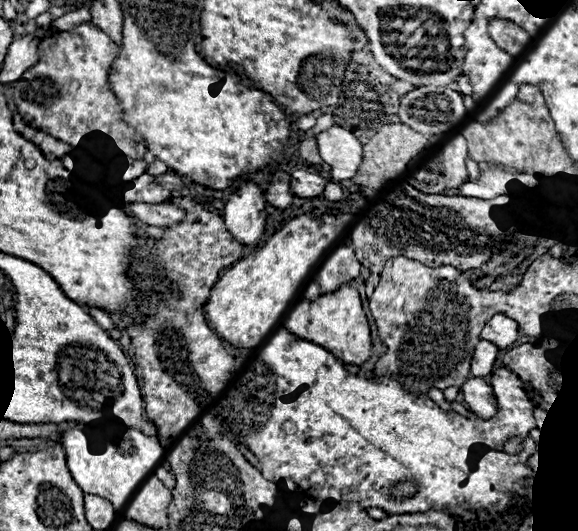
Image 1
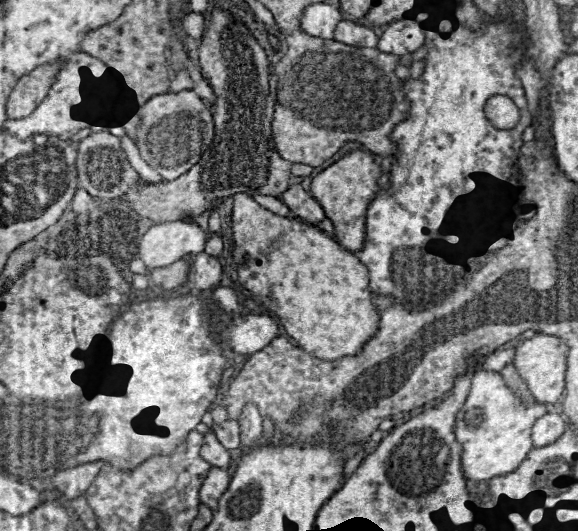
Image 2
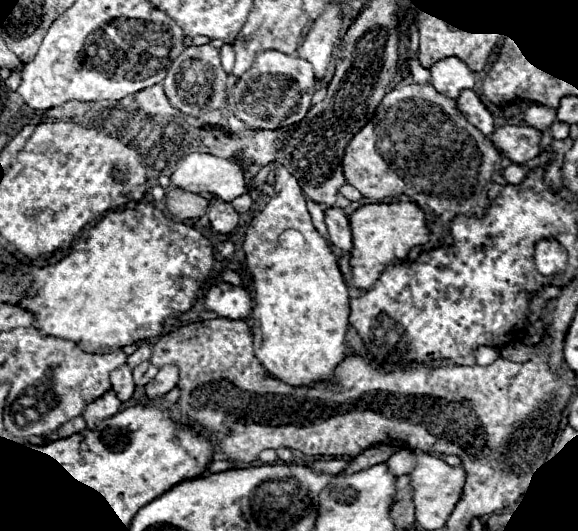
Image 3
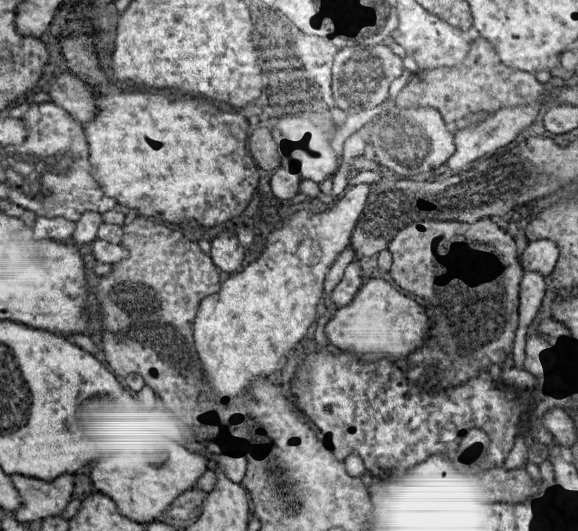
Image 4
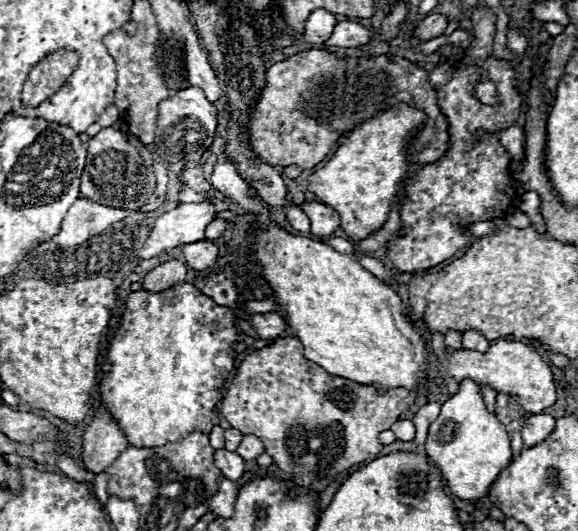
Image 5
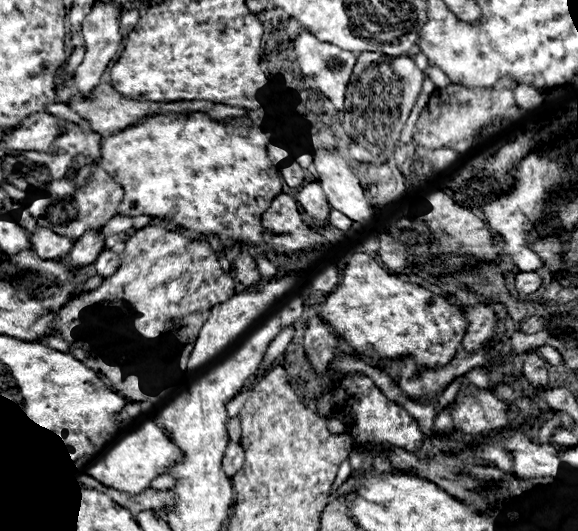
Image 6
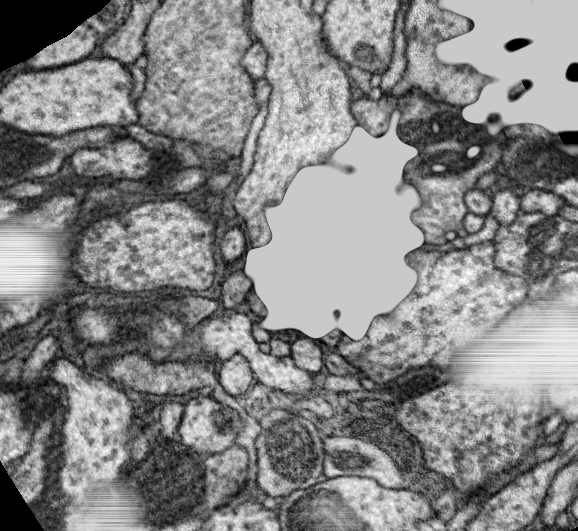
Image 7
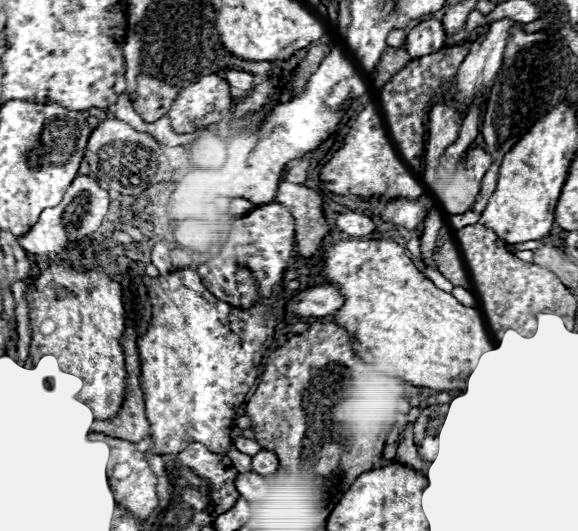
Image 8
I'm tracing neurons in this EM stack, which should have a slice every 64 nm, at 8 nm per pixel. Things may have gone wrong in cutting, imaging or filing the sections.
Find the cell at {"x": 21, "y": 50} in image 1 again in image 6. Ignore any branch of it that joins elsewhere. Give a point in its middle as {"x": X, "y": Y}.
{"x": 36, "y": 133}

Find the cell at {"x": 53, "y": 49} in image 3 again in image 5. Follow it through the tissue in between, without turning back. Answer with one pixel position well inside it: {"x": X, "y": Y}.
{"x": 15, "y": 186}

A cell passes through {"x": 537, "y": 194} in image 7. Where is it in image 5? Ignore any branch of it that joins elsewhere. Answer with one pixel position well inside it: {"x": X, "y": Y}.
{"x": 223, "y": 504}

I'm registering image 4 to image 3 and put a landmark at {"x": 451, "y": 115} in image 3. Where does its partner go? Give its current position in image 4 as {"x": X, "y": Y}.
{"x": 509, "y": 283}

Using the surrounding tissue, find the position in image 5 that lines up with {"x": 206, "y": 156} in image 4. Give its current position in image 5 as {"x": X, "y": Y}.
{"x": 162, "y": 334}

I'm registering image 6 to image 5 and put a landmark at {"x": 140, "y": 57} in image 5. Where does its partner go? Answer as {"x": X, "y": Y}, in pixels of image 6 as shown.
{"x": 499, "y": 112}

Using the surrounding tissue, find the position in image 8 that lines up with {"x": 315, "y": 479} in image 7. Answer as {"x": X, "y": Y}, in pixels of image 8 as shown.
{"x": 83, "y": 163}

